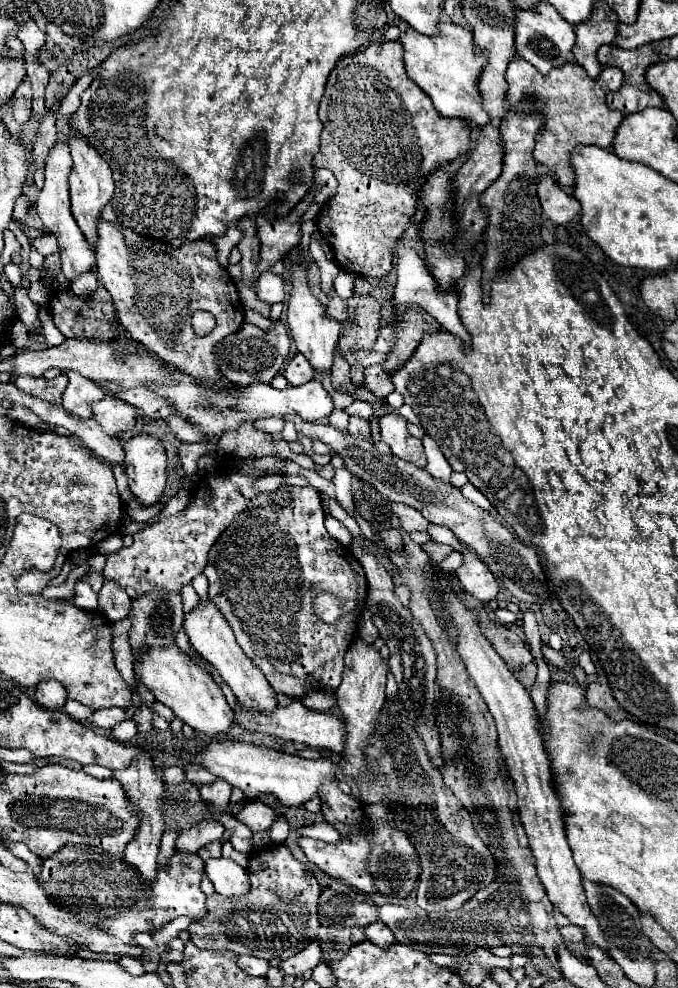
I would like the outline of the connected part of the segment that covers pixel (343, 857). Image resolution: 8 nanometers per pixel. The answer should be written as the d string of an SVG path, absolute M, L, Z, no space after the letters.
M355 834L355 838L341 838L337 844L327 844L323 840L315 840L315 838L307 838L307 836L299 836L297 840L299 848L303 850L303 854L309 858L309 862L313 862L321 872L325 872L327 876L333 876L337 880L343 880L349 886L355 886L361 892L373 894L377 892L375 888L375 880L371 878L371 874L365 870L367 868L367 856L371 852L371 844L365 840L363 834Z

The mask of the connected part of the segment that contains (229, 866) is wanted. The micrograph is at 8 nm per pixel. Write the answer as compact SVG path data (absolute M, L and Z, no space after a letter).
M215 858L205 862L205 874L215 886L215 892L231 898L231 896L243 896L251 888L251 882L247 878L247 870L243 870L239 864L227 858Z

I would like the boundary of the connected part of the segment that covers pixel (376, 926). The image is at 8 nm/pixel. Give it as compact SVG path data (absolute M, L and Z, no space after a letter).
M379 920L365 928L365 938L369 942L375 942L375 946L379 946L379 948L387 948L387 946L395 944L393 932L383 922L379 922Z

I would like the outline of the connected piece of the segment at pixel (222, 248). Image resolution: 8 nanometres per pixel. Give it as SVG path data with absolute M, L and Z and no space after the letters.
M227 228L227 232L225 232L223 236L211 238L211 242L213 242L215 248L217 248L217 260L219 260L219 264L221 264L223 268L229 266L229 252L237 246L237 242L241 240L241 236L243 236L243 234L241 234L237 228Z

